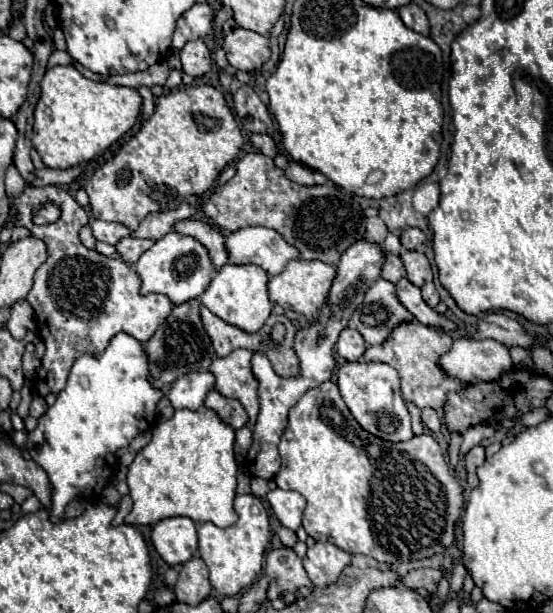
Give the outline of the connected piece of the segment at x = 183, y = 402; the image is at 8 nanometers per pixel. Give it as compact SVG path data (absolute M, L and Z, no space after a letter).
M190 372L176 380L168 392L168 400L174 408L200 410L204 406L206 394L214 388L212 372Z

